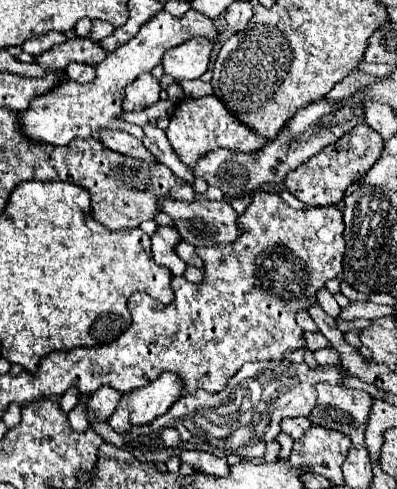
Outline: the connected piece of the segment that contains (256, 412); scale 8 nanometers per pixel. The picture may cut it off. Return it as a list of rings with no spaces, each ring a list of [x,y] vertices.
[[[256,361],[244,363],[242,369],[232,377],[220,393],[210,395],[208,391],[196,391],[194,395],[182,395],[164,415],[158,415],[152,423],[138,425],[126,433],[118,433],[108,427],[108,419],[94,419],[90,427],[102,437],[102,441],[122,447],[124,451],[134,453],[142,463],[168,461],[172,455],[180,455],[188,449],[202,449],[212,455],[240,455],[240,457],[262,457],[264,445],[276,439],[280,433],[282,417],[300,417],[310,415],[316,403],[314,387],[318,383],[342,385],[348,371],[342,365],[318,365],[310,369],[306,363],[280,361]]]

